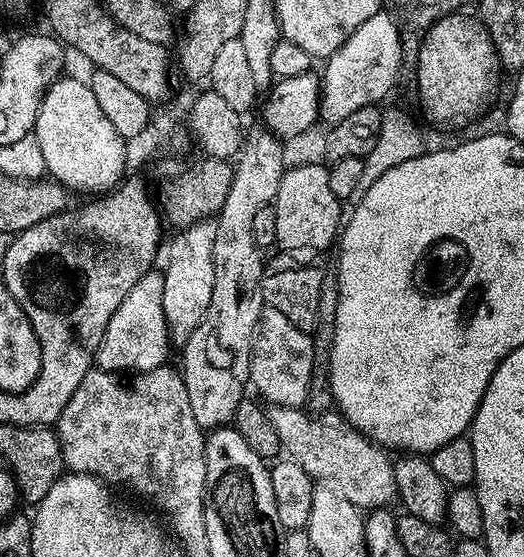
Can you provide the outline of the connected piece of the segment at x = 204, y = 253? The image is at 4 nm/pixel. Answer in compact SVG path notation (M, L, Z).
M214 218L202 219L182 228L167 251L167 267L162 268L165 281L165 321L172 344L182 345L201 325L213 297L213 241L217 237Z

